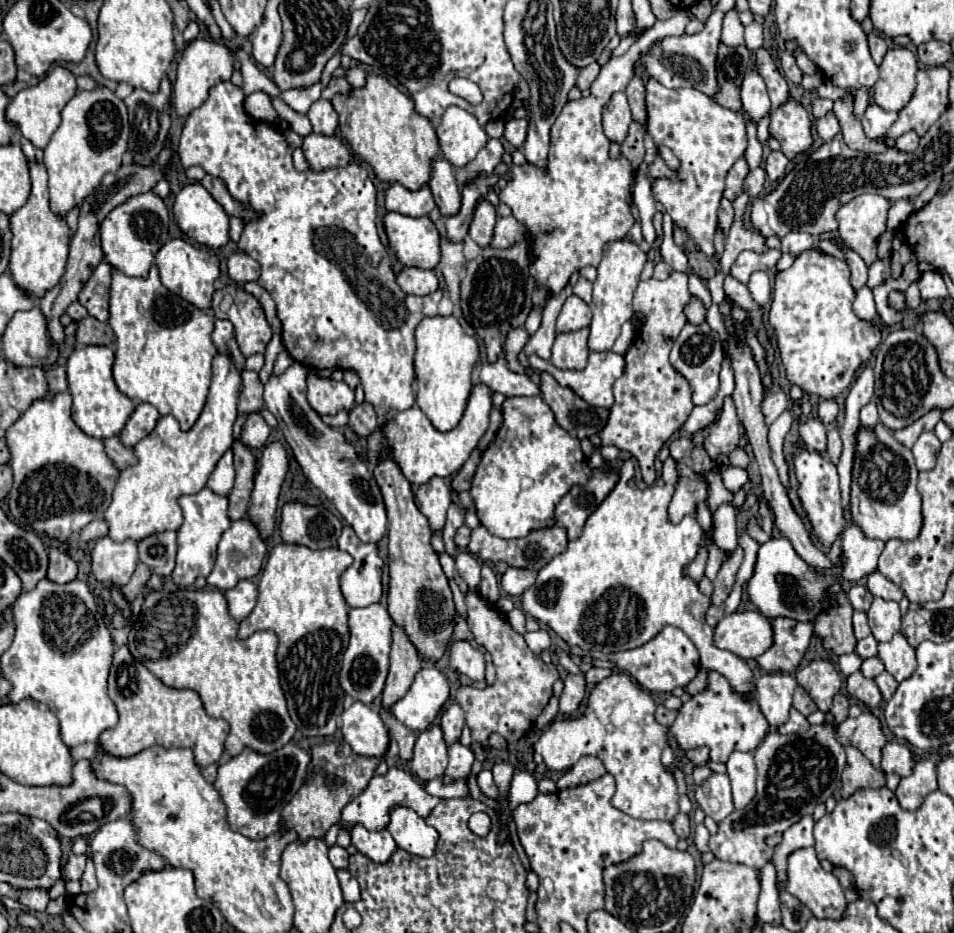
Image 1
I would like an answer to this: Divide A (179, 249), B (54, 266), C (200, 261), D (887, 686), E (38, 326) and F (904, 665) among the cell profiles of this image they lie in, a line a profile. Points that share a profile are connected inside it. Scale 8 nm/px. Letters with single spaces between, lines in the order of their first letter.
A C
B
D
E
F

